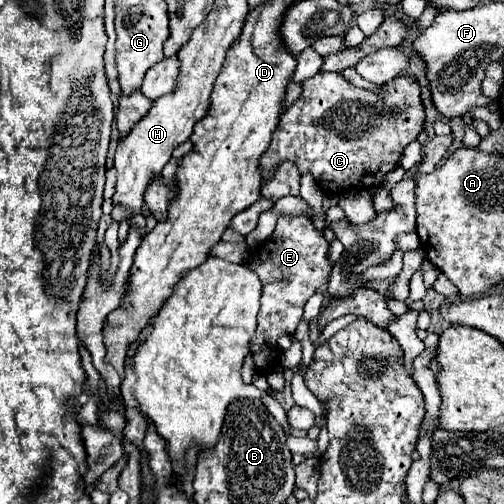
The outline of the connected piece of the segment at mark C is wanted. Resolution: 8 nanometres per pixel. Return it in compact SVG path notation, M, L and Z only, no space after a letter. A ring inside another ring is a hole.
M320 72L318 76L302 82L300 98L282 112L280 122L272 134L272 142L258 160L262 170L262 184L266 184L270 176L274 176L276 168L288 160L298 166L302 176L310 174L326 196L334 196L350 188L376 188L384 182L388 172L400 166L404 148L424 130L424 118L426 112L420 96L420 84L410 74L396 76L394 80L386 82L378 94L352 86L342 74Z

